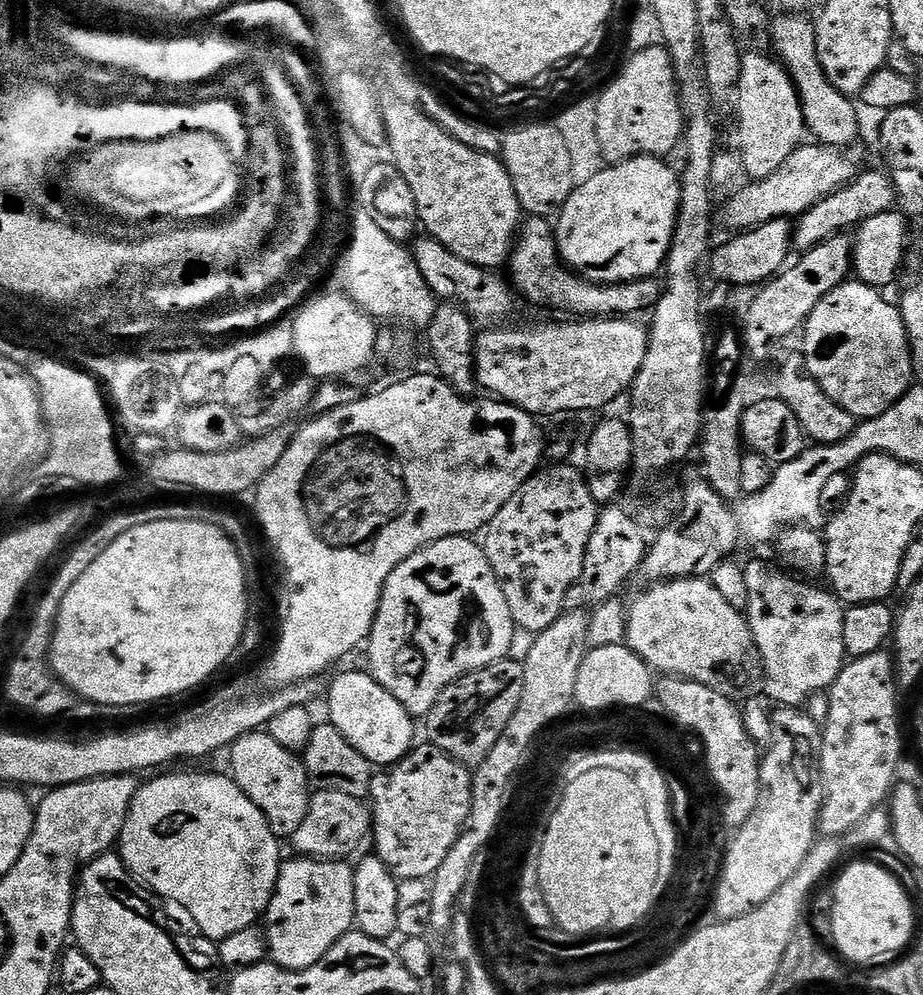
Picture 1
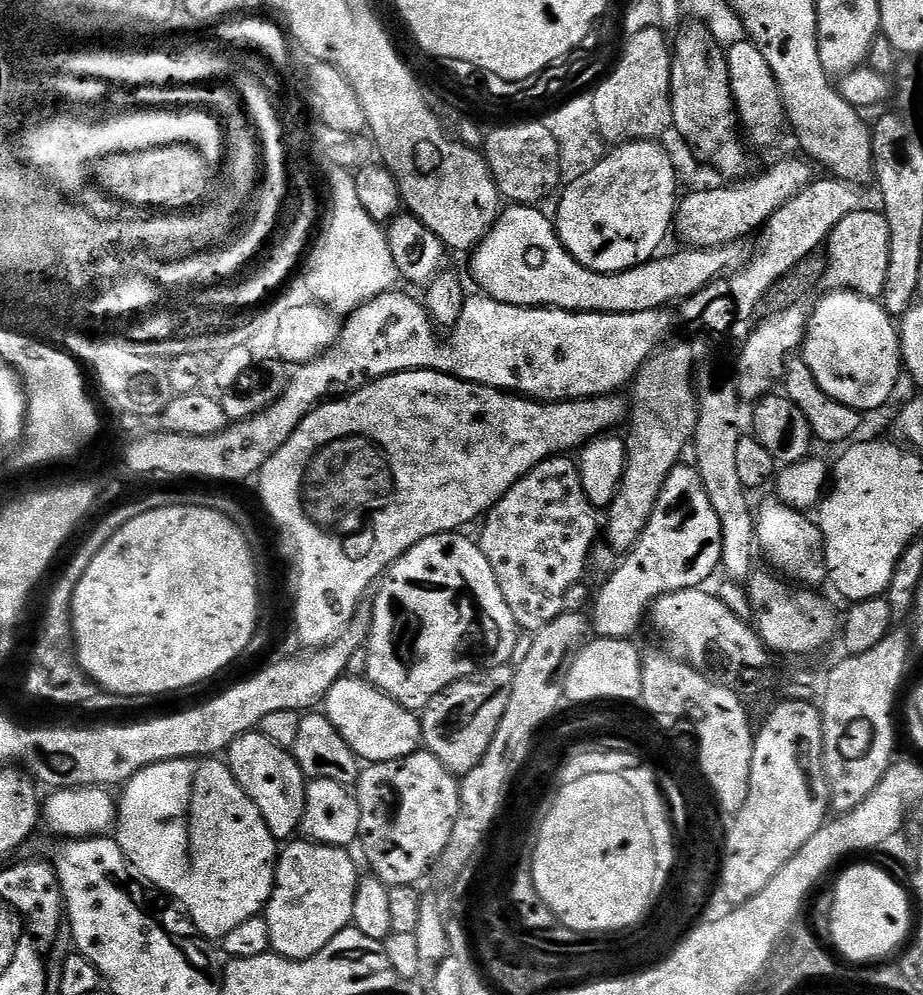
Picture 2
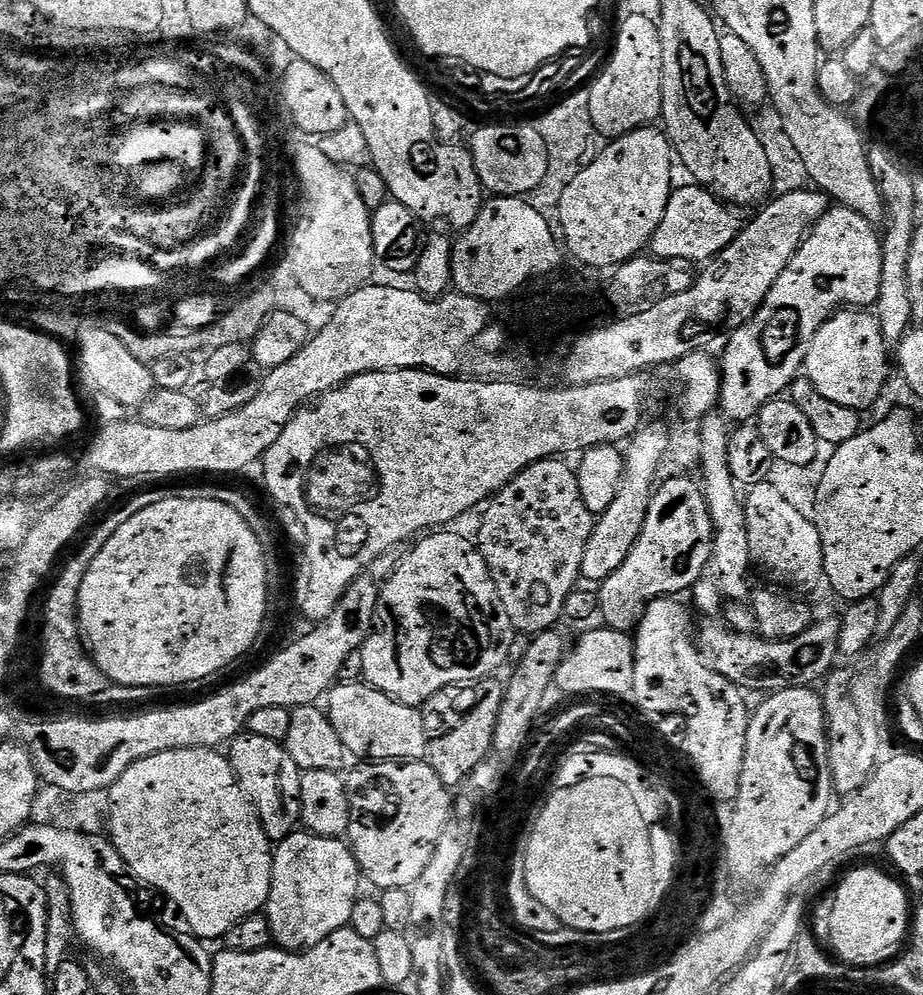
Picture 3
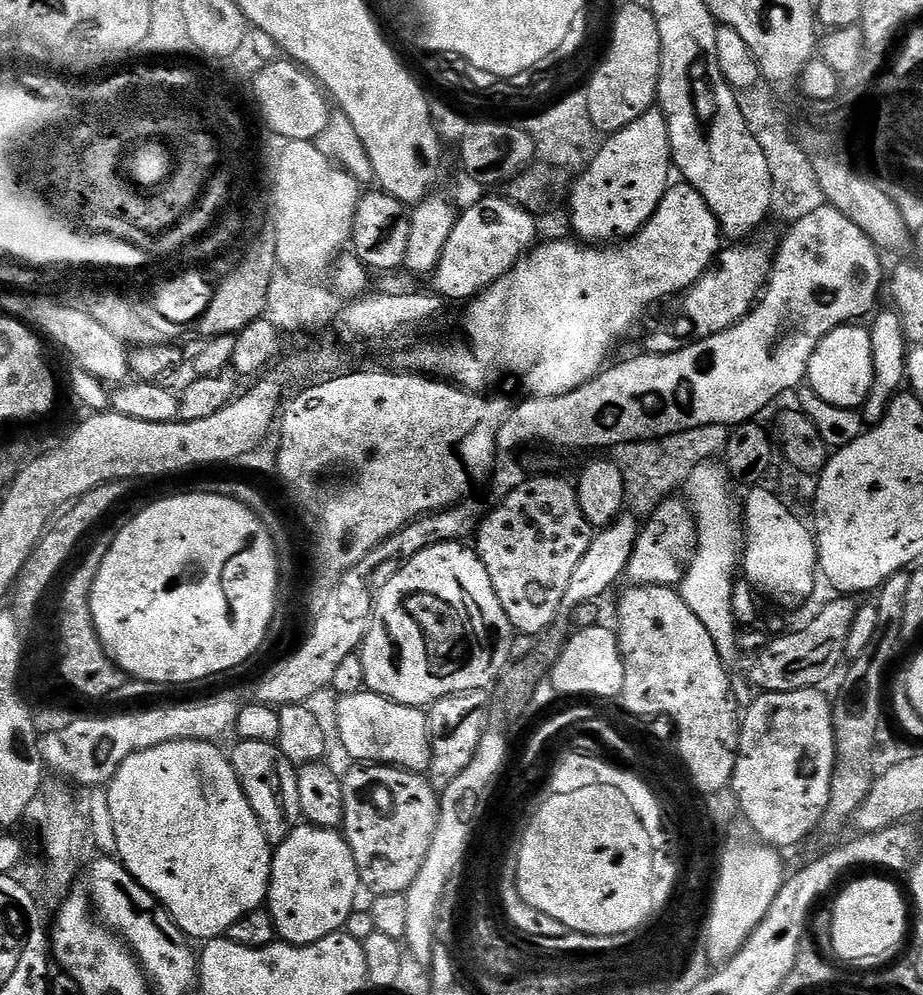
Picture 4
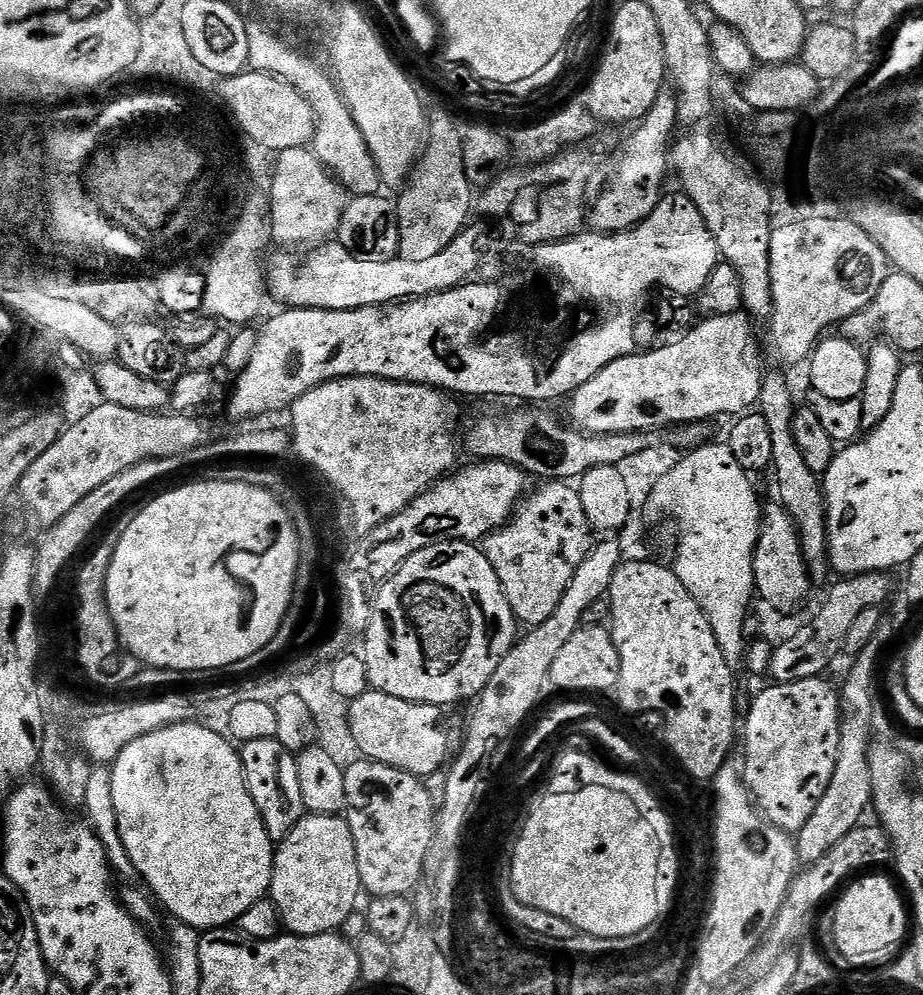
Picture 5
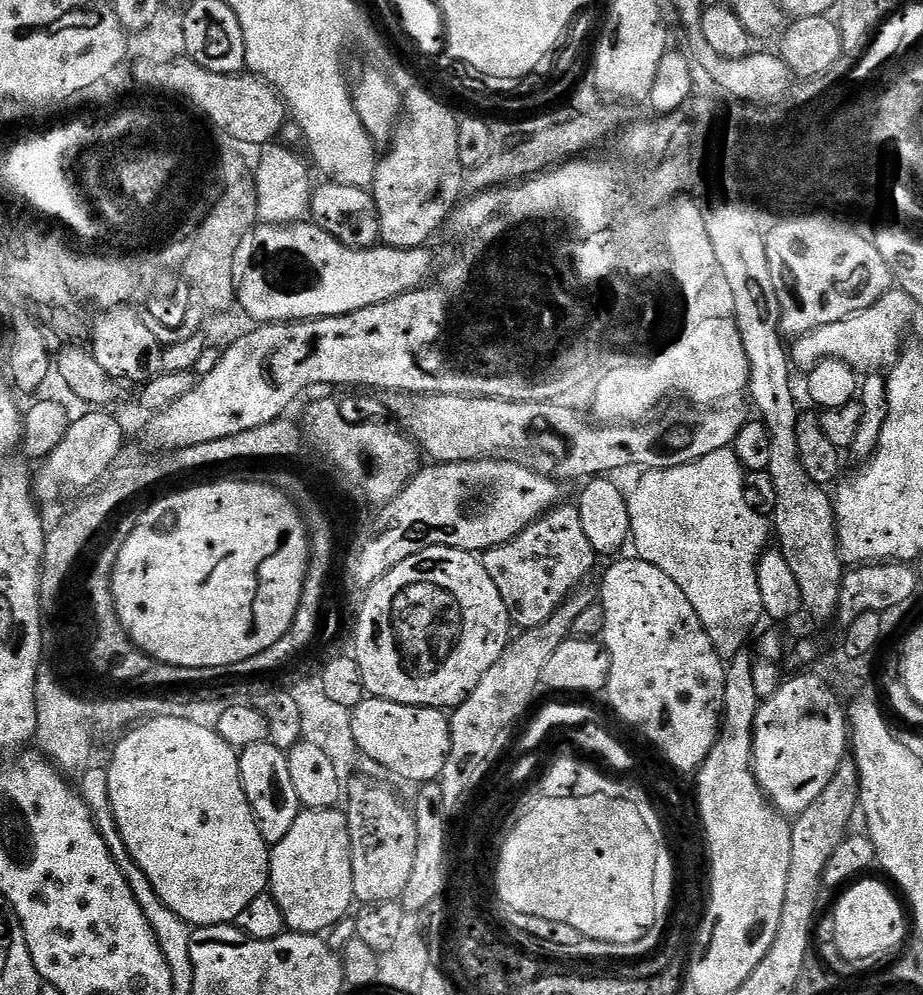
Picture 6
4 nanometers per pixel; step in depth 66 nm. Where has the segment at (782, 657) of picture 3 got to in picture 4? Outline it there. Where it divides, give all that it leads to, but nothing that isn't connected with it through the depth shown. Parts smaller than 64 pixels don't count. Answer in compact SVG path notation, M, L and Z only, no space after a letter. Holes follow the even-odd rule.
M836 598L832 600L805 628L792 632L789 636L780 636L772 640L756 656L752 664L752 680L760 687L761 693L765 692L789 692L790 690L802 690L803 688L820 688L823 680L828 680L836 672L840 663L845 663L844 647L846 638L850 638L850 626L854 626L857 601L852 598Z

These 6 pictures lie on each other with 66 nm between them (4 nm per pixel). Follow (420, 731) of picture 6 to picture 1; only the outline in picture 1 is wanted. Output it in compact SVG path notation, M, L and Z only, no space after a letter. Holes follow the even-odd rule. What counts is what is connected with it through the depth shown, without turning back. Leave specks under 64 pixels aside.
M341 671L339 675L328 692L327 716L338 734L342 734L342 738L346 738L346 742L374 766L396 764L404 759L414 747L413 716L368 672Z

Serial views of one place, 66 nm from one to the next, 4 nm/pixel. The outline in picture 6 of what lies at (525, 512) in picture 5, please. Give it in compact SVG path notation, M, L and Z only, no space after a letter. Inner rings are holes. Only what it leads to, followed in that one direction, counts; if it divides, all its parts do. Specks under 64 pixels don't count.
M564 503L549 508L514 539L483 553L486 574L494 578L494 586L498 586L502 602L506 602L508 618L517 629L525 630L546 622L583 585L580 583L598 561L597 552L582 531L579 507L575 503Z

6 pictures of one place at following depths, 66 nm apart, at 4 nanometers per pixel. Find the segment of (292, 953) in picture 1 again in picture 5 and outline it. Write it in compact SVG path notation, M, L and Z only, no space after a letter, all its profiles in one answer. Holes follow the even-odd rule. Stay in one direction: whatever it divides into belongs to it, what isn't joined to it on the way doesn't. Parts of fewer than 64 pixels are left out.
M305 815L290 830L285 840L279 841L272 857L272 887L270 899L278 910L280 923L285 933L293 936L321 936L336 932L346 918L357 911L356 899L362 896L358 874L358 854L354 854L354 838L343 815Z

